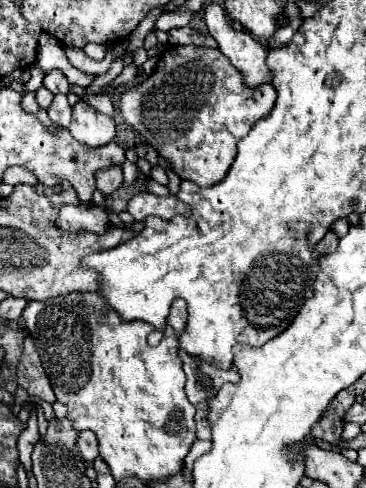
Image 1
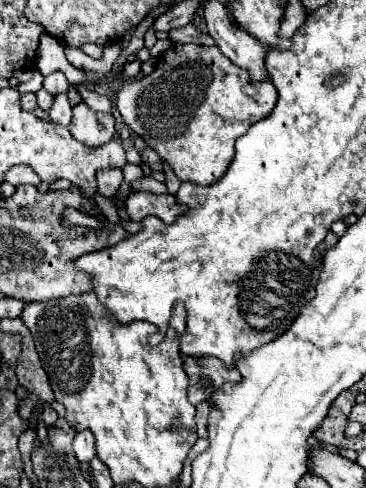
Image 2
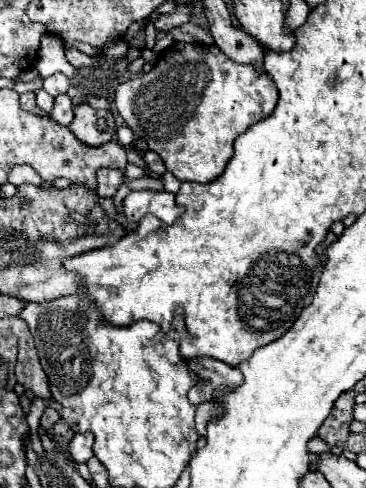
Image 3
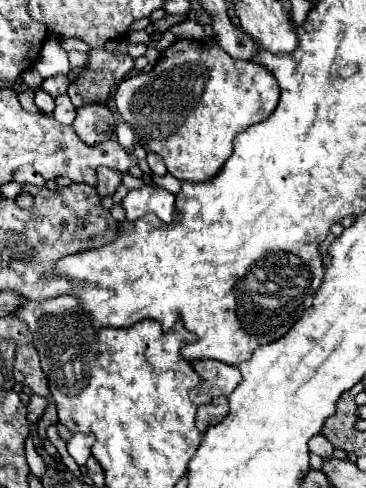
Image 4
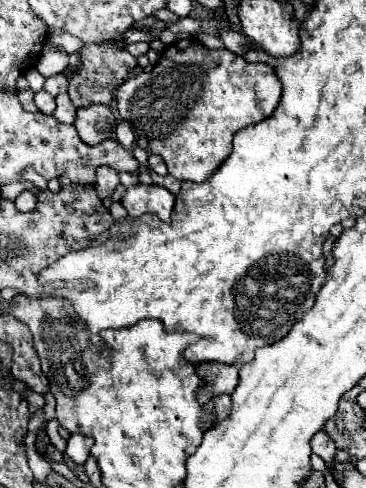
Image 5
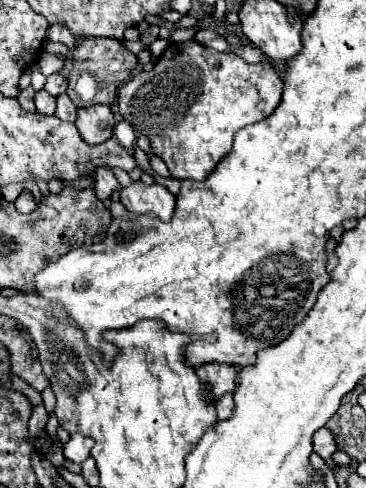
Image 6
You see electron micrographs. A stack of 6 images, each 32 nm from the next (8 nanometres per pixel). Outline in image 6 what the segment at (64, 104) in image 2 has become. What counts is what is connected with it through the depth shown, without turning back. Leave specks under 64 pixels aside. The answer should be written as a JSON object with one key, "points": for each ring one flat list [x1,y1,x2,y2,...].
{"points":[[60,94,56,100,58,100,58,108,56,108,54,116,64,122,74,122,76,120,76,106,68,98,68,94]]}

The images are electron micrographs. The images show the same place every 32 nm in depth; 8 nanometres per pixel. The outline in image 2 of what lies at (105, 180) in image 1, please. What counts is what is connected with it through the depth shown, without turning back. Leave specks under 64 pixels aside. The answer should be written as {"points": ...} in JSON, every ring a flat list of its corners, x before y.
{"points":[[106,168,96,172,96,180,98,180,98,192,106,198,112,198,118,192,120,184,124,182,124,176,120,168]]}

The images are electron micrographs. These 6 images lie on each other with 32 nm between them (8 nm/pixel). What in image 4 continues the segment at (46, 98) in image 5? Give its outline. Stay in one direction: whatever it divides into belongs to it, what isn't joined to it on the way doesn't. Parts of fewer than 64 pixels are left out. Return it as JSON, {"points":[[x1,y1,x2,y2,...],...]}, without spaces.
{"points":[[40,88,40,90,36,90,36,106,38,106,44,114,52,114,54,98,52,98,48,92,44,92,44,90]]}

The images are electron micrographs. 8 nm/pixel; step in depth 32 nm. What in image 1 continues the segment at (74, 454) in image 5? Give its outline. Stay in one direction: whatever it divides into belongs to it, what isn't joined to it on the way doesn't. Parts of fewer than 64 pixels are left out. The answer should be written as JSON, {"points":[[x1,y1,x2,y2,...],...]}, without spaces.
{"points":[[84,430,80,432,78,436,78,448,84,456,86,462,92,462,98,458,98,440,96,440,96,434,90,432,90,430]]}

